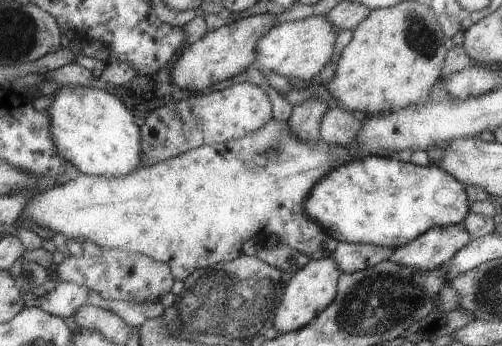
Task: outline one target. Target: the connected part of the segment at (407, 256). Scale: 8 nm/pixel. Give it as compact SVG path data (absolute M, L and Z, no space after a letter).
M464 224L436 226L429 228L414 240L411 240L410 243L393 249L387 261L400 264L400 266L410 266L410 268L416 268L420 272L428 272L432 268L439 268L442 264L446 264L447 260L450 260L456 252L464 248L468 243L470 243L470 240Z

